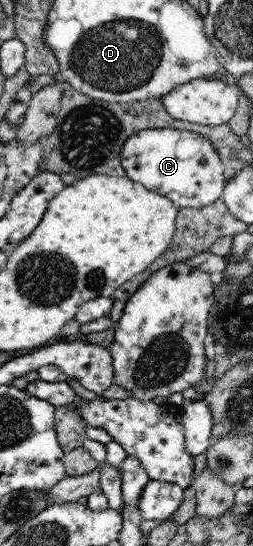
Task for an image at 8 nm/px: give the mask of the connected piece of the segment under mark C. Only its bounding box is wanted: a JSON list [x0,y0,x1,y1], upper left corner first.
[121,128,224,209]

